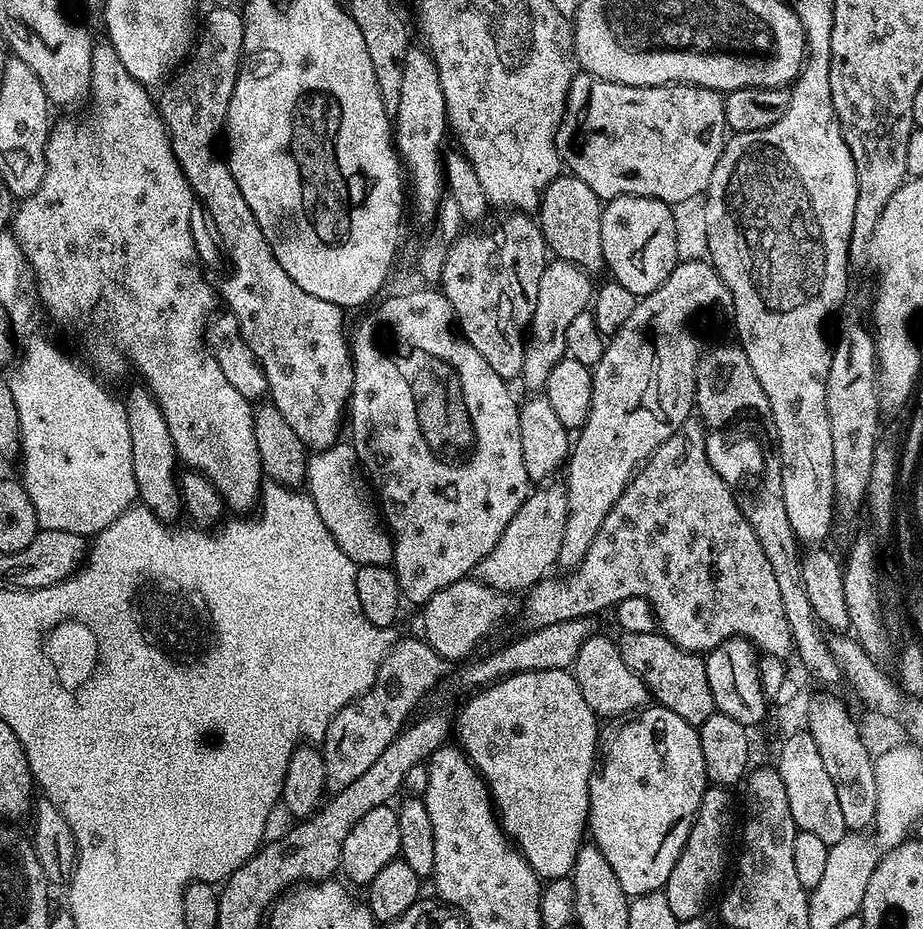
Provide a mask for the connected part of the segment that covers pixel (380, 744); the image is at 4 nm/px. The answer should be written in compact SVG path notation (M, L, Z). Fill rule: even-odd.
M423 638L417 640L397 639L388 649L384 660L378 666L378 674L374 686L366 694L362 694L357 700L350 703L330 722L322 741L324 765L326 766L326 789L339 790L344 785L354 782L354 778L362 778L370 766L374 766L376 759L390 746L390 742L400 735L402 729L409 723L412 711L424 700L424 695L431 693L436 685L448 675L450 671L449 661L439 656Z

